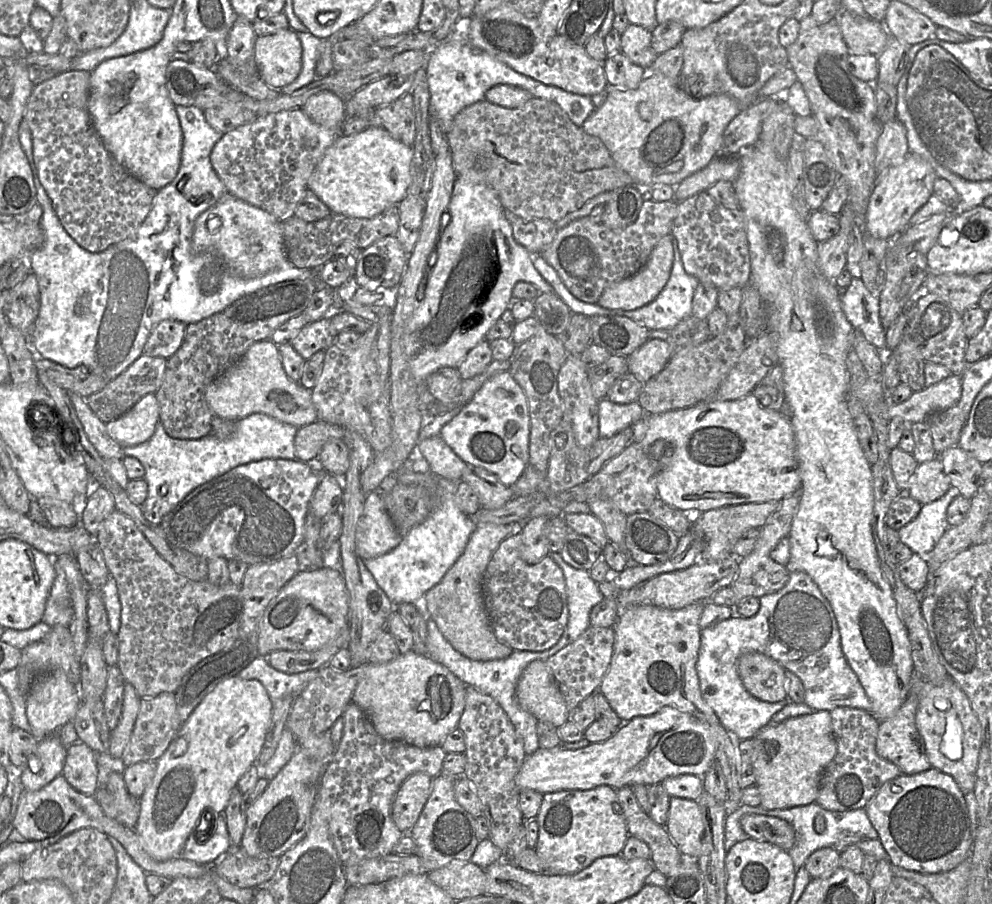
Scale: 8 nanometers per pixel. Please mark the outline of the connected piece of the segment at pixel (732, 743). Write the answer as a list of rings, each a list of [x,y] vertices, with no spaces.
[[[706,601],[693,603],[681,609],[671,610],[652,605],[632,605],[622,609],[614,627],[614,646],[611,663],[598,691],[606,698],[618,717],[628,722],[638,716],[649,716],[663,707],[675,707],[688,713],[707,725],[716,742],[715,758],[719,762],[727,788],[726,805],[728,812],[738,808],[741,803],[741,792],[738,781],[740,777],[740,740],[728,732],[720,723],[713,710],[704,701],[696,671],[696,662],[701,641],[699,619]]]

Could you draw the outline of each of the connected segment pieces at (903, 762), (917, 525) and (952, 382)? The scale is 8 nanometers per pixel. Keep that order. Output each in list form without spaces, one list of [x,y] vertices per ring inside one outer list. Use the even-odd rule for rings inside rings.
[[[915,673],[913,674],[913,684],[903,705],[890,718],[880,721],[877,740],[877,754],[895,764],[903,774],[913,775],[932,768],[923,744],[923,740],[916,727],[915,717],[919,704],[920,691],[924,680]]]
[[[950,486],[942,497],[923,504],[919,514],[898,530],[900,541],[913,553],[927,557],[949,527],[947,509],[952,500],[959,495],[959,490]]]
[[[951,374],[922,391],[913,391],[913,394],[902,403],[893,404],[885,399],[886,419],[890,421],[898,416],[908,424],[923,422],[931,414],[956,405],[961,399],[961,394],[962,379]]]

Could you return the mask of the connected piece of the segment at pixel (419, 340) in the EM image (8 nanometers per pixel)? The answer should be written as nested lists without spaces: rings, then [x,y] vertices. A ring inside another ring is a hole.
[[[456,177],[424,298],[414,310],[404,332],[404,352],[415,380],[422,414],[436,402],[427,388],[427,378],[440,368],[457,368],[468,352],[485,339],[493,324],[510,308],[512,290],[519,281],[532,283],[540,293],[554,293],[552,286],[535,269],[532,255],[514,239],[512,225],[494,190],[485,183],[472,183]]]

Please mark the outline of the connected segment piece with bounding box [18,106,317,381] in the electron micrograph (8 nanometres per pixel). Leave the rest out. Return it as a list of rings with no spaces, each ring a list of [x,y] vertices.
[[[175,106],[179,118],[183,144],[179,170],[174,179],[158,190],[150,212],[136,233],[101,252],[92,253],[82,248],[65,230],[58,218],[52,201],[40,182],[33,157],[33,140],[26,120],[19,126],[19,140],[32,170],[36,186],[37,202],[42,207],[40,226],[45,233],[45,241],[25,259],[38,281],[40,308],[31,333],[31,347],[34,353],[66,368],[87,367],[92,372],[112,381],[123,373],[135,360],[144,354],[144,346],[155,326],[166,319],[184,324],[197,323],[216,313],[243,296],[276,283],[303,280],[316,275],[317,269],[297,268],[290,261],[268,273],[243,278],[226,268],[220,272],[220,283],[212,293],[205,293],[200,284],[200,271],[209,269],[218,262],[215,253],[195,254],[191,250],[191,240],[197,217],[214,205],[226,192],[224,184],[211,164],[210,155],[223,134],[215,130],[206,120],[204,111],[196,106]]]

